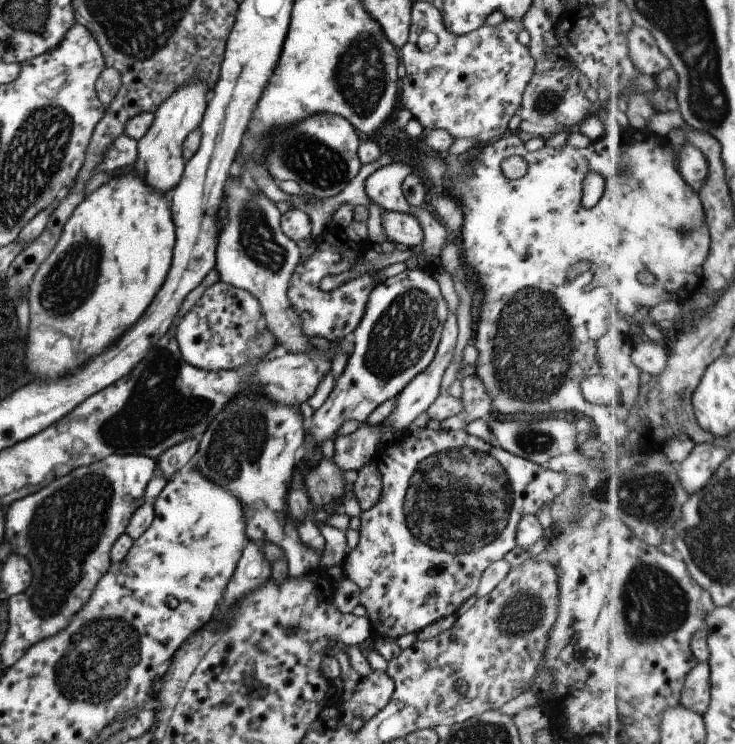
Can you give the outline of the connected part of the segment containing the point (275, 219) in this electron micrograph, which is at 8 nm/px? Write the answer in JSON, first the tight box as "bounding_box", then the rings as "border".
{"bounding_box":[215,176,314,353],"border":[[[231,176],[225,185],[225,202],[222,215],[225,226],[218,236],[215,253],[215,268],[219,275],[219,281],[246,290],[258,300],[263,313],[264,327],[280,342],[280,346],[287,353],[311,351],[314,342],[310,342],[302,333],[298,314],[294,311],[294,308],[291,308],[289,298],[286,297],[290,278],[298,267],[301,255],[298,246],[288,236],[285,236],[281,230],[281,213],[278,211],[276,204],[259,190],[253,179]]]}

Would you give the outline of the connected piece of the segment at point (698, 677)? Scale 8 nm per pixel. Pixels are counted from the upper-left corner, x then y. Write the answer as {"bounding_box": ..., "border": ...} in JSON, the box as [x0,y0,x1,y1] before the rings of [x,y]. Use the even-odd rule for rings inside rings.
{"bounding_box":[682,662,712,716],"border":[[[709,662],[700,663],[693,672],[690,672],[685,683],[685,690],[682,694],[682,705],[693,709],[700,715],[705,716],[712,701],[712,674]]]}

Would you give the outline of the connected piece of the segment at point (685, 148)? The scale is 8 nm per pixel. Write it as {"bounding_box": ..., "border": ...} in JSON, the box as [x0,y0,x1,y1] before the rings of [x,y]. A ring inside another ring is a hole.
{"bounding_box":[679,142,708,192],"border":[[[687,142],[679,149],[679,164],[686,181],[701,192],[708,178],[706,154],[692,142]]]}

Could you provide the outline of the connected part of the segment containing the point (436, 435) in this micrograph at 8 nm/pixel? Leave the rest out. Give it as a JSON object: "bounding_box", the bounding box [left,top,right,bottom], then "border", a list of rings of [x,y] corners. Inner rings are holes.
{"bounding_box":[342,428,573,640],"border":[[[425,428],[418,433],[407,431],[401,439],[394,437],[392,444],[380,446],[373,457],[372,463],[381,473],[383,485],[381,496],[375,506],[362,511],[359,515],[362,521],[359,529],[360,543],[354,550],[348,552],[342,567],[345,570],[345,577],[352,580],[360,588],[359,604],[367,610],[367,618],[371,625],[373,637],[388,637],[395,640],[406,634],[416,634],[430,624],[444,619],[450,614],[456,614],[460,606],[478,591],[484,570],[487,570],[494,562],[502,561],[506,554],[517,546],[516,536],[519,521],[525,515],[539,511],[544,504],[552,503],[573,480],[566,473],[553,472],[546,468],[546,465],[538,465],[530,460],[512,455],[502,448],[486,445],[486,442],[467,434],[464,429],[446,431],[445,429],[428,430]]]}

